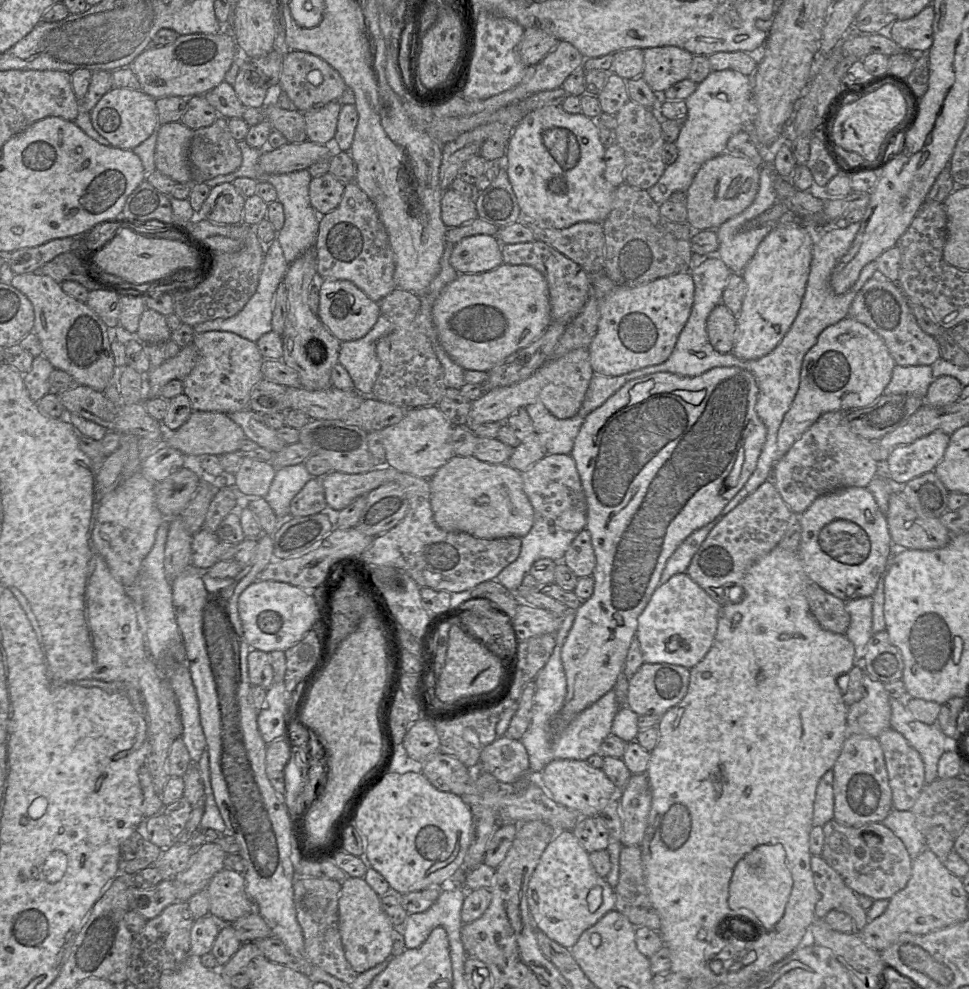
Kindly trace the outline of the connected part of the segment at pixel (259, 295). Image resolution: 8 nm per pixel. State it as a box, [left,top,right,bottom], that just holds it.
[193,238,290,342]

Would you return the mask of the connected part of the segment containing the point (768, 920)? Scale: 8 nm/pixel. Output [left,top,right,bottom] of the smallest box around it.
[729,843,793,930]

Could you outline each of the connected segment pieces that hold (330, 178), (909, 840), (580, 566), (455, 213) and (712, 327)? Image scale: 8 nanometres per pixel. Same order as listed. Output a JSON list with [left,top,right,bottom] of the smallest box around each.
[[309,172,345,216],[882,809,926,860],[563,530,596,577],[441,189,478,228],[706,303,736,353]]

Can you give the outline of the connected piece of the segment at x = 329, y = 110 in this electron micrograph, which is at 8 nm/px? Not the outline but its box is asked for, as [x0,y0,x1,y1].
[303,101,341,146]

